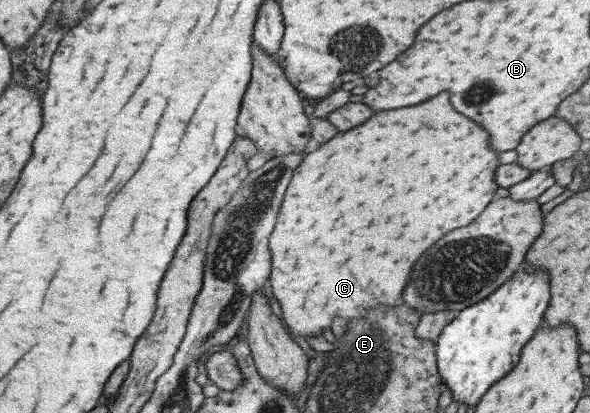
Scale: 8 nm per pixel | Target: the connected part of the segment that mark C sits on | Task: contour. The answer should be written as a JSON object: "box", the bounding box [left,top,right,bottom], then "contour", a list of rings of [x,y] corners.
{"box":[269,93,500,337],"contour":[[[440,93],[440,95],[432,97],[428,103],[424,101],[420,105],[412,105],[408,109],[376,113],[374,117],[364,121],[364,125],[358,125],[346,133],[338,133],[334,139],[330,139],[324,145],[312,145],[300,165],[297,165],[294,170],[294,177],[285,191],[276,227],[270,237],[270,250],[273,254],[269,281],[274,297],[282,305],[284,323],[294,331],[294,335],[302,335],[302,337],[320,335],[326,327],[330,327],[332,317],[340,315],[344,319],[360,319],[366,315],[364,309],[376,307],[376,303],[392,303],[392,307],[396,307],[396,303],[402,303],[400,295],[402,295],[404,285],[408,283],[408,275],[410,275],[414,261],[418,261],[418,257],[430,245],[434,245],[438,239],[442,239],[452,229],[472,223],[476,217],[480,216],[480,211],[484,212],[484,208],[496,197],[495,193],[498,191],[499,185],[495,180],[495,171],[499,165],[500,161],[498,161],[496,151],[490,149],[488,133],[484,133],[484,129],[480,129],[480,125],[476,125],[474,121],[468,121],[468,117],[458,113],[450,105],[448,93]]]}

